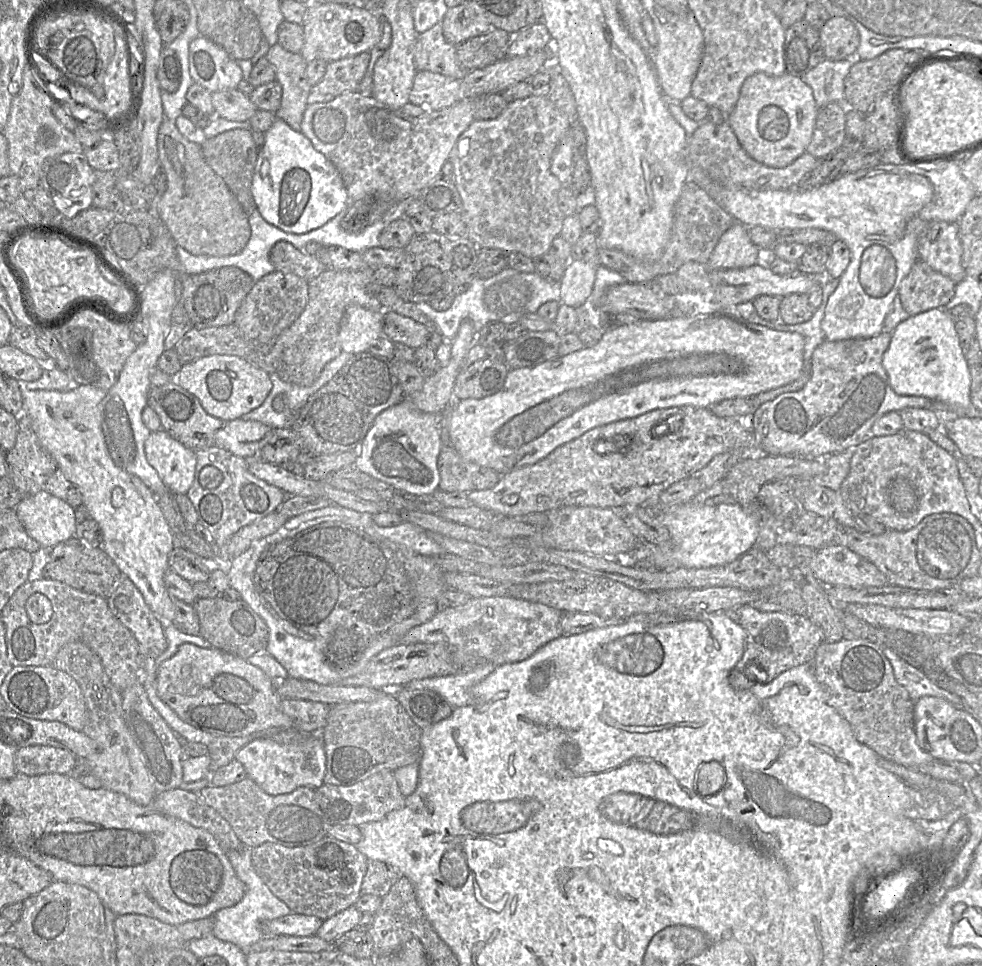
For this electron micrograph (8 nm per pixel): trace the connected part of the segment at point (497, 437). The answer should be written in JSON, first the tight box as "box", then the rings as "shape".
{"box":[448,299,804,475],"shape":[[[705,299],[703,313],[693,316],[673,316],[658,320],[638,320],[633,324],[615,324],[604,328],[601,340],[593,347],[584,347],[563,357],[556,357],[536,366],[510,369],[501,390],[482,399],[465,399],[454,401],[448,407],[448,434],[452,446],[460,456],[470,462],[485,466],[505,475],[513,470],[535,464],[557,447],[566,444],[585,432],[598,426],[619,420],[630,419],[656,409],[676,406],[693,406],[708,408],[716,403],[731,398],[751,398],[795,381],[804,366],[804,337],[796,332],[777,331],[754,324],[742,317],[735,305],[722,305]]]}

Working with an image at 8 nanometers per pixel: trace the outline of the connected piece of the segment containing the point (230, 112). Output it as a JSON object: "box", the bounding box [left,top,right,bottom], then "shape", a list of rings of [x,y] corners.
{"box":[211,88,257,121],"shape":[[[237,88],[211,93],[215,115],[229,121],[249,121],[257,107]]]}

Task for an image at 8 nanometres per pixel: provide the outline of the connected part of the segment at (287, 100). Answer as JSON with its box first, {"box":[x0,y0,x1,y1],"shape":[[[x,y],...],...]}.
{"box":[266,43,313,132],"shape":[[[278,43],[270,46],[266,58],[274,68],[275,80],[282,87],[276,118],[301,132],[303,113],[313,88],[306,77],[307,62],[300,53],[289,52]]]}

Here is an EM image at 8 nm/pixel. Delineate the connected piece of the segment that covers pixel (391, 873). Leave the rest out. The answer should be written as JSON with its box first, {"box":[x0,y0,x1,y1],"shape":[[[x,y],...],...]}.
{"box":[361,861,401,897],"shape":[[[368,861],[361,894],[384,897],[400,877],[401,874],[393,866],[381,861]]]}

